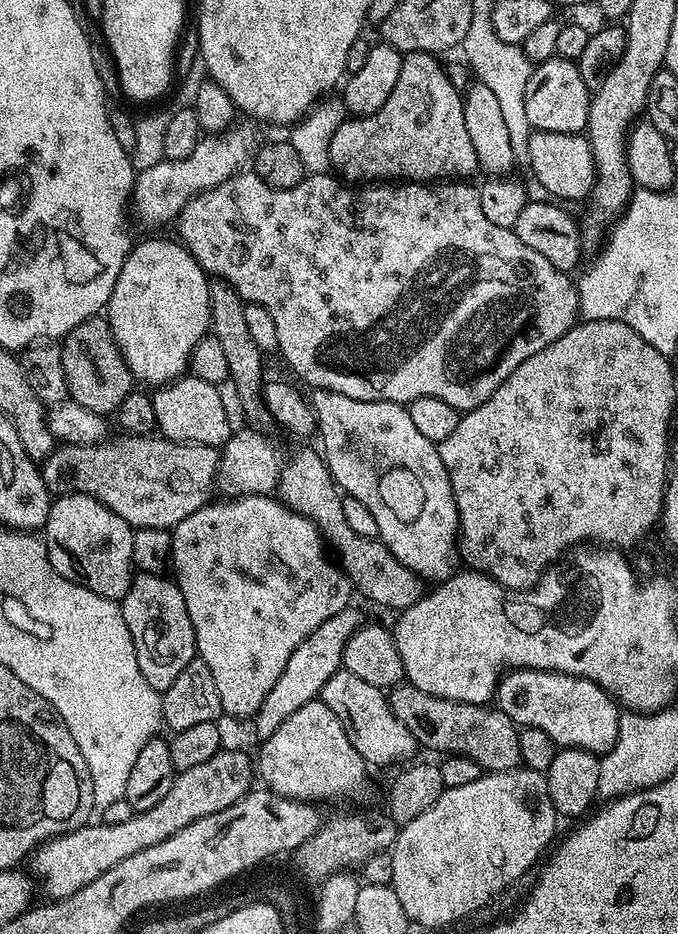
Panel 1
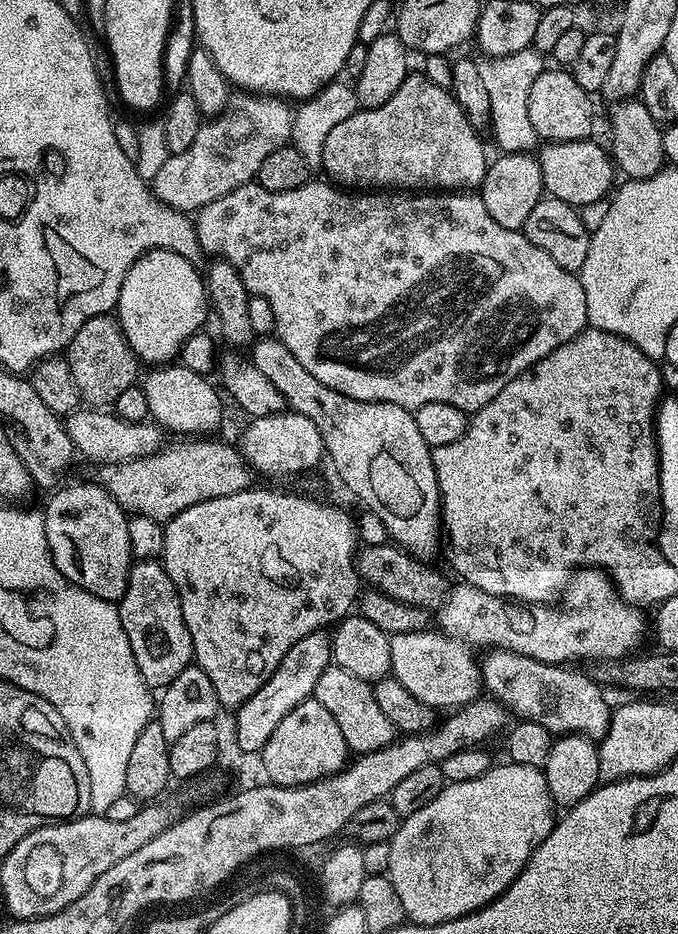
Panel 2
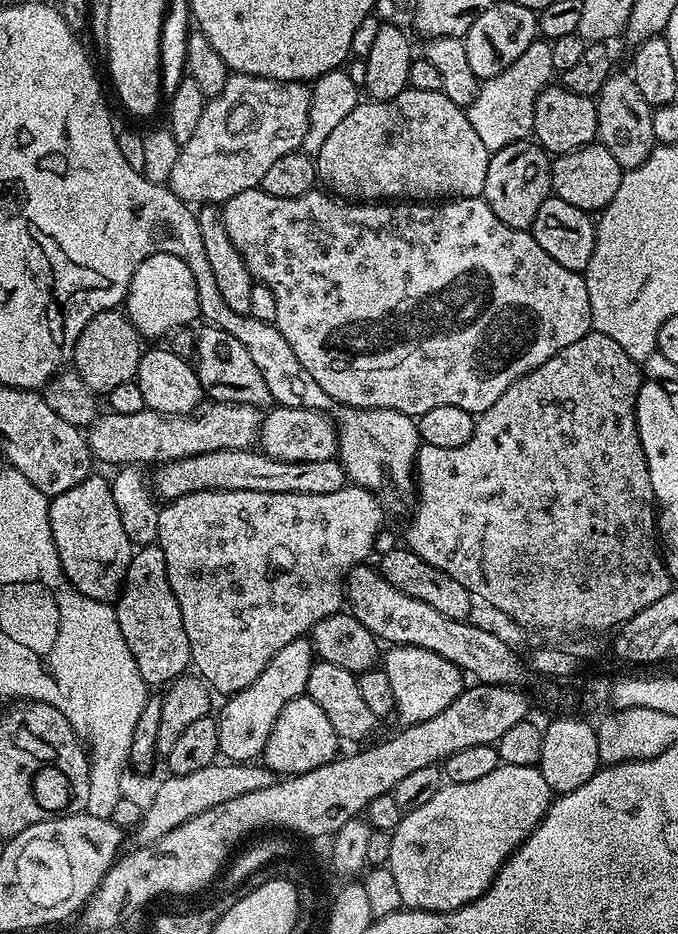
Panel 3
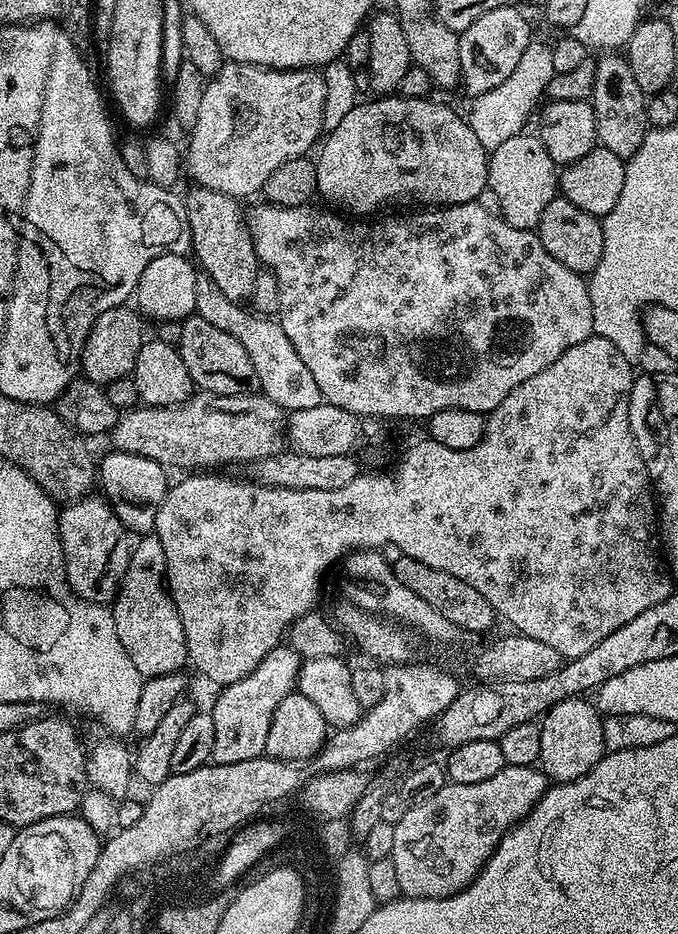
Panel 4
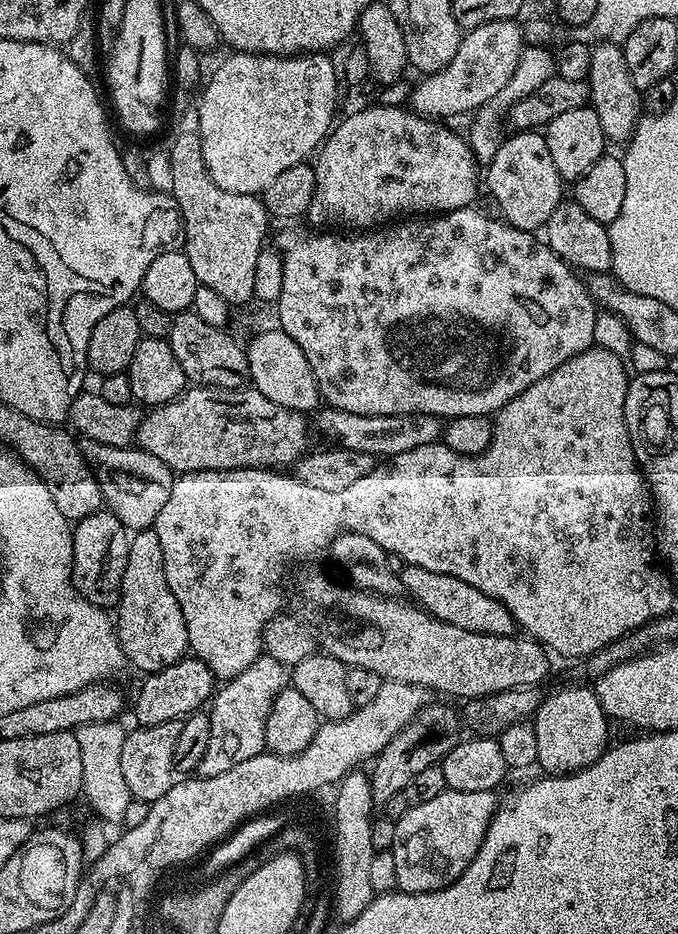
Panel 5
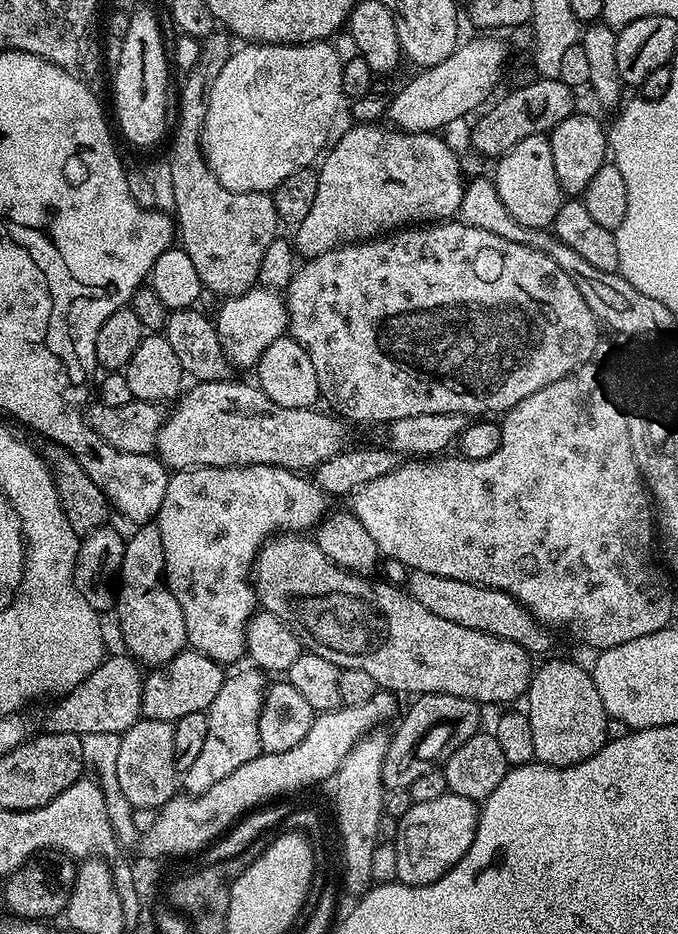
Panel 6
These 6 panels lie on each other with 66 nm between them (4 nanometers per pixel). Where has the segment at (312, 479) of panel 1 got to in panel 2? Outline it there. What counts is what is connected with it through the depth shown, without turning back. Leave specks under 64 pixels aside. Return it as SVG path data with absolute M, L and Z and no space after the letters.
M395 543L361 547L355 561L356 571L365 585L412 608L438 610L448 597L450 583L447 578L438 569L431 568L427 559L414 556Z

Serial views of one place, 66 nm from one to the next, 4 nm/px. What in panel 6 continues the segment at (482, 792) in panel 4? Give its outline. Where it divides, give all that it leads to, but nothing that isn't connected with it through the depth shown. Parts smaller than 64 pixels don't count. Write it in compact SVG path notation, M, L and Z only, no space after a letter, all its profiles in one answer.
M446 794L442 798L434 798L434 802L413 804L412 809L399 821L400 825L396 831L394 841L398 850L398 874L396 880L410 886L426 886L430 882L438 882L438 878L445 876L470 850L470 846L474 842L479 817L480 809L477 801L451 794Z

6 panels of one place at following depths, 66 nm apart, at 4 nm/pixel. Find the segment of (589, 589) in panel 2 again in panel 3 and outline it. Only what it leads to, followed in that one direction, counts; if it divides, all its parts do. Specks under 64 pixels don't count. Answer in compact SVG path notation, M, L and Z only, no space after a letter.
M397 644L389 647L383 653L382 667L386 678L390 678L390 690L396 703L395 719L400 719L399 723L404 726L426 722L426 718L442 714L442 710L461 696L466 687L465 673L457 664L442 658L442 654L418 646Z

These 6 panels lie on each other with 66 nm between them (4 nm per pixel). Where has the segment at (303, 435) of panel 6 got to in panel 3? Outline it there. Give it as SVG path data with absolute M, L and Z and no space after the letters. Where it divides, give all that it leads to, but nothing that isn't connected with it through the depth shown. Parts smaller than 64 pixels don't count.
M204 402L194 414L187 416L164 416L160 412L143 411L138 414L118 414L108 410L97 415L95 422L87 429L86 439L88 449L93 457L104 464L115 466L163 466L172 460L190 458L194 454L210 454L210 450L238 450L252 448L260 435L261 409L241 404L222 404L219 402Z

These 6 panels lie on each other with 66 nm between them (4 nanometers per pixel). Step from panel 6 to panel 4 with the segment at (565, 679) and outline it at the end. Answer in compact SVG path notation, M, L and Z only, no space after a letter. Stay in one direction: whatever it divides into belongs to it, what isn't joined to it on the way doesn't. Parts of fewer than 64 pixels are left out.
M573 698L558 702L544 713L539 721L542 730L542 750L538 767L549 781L569 784L586 773L606 754L601 713L596 711L595 703L584 698Z

